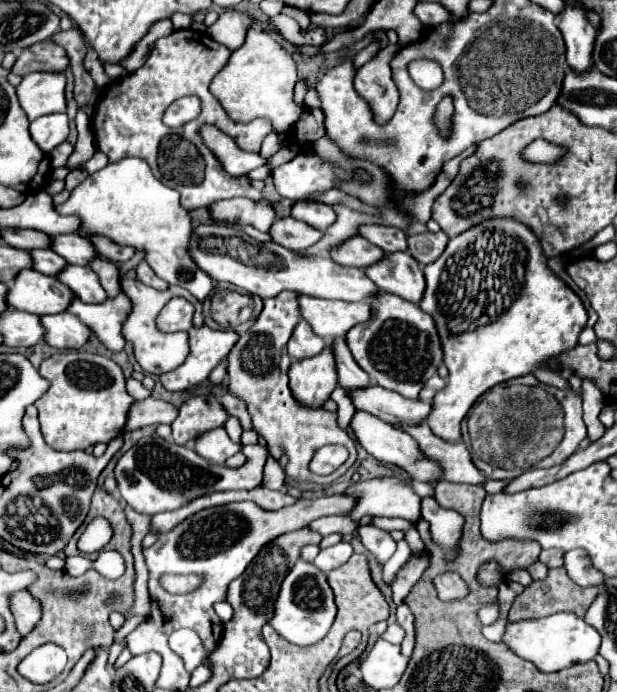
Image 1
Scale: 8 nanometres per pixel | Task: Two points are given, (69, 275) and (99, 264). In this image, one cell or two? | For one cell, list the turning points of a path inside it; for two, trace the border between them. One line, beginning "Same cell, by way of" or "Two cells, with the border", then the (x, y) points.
Two cells, with the border (89, 266), (97, 273), (97, 276), (99, 276), (99, 280), (101, 281), (103, 288), (108, 292), (108, 298)

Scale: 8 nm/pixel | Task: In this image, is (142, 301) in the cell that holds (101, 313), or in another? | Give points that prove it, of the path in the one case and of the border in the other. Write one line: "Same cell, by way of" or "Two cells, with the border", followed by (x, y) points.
Two cells, with the border (121, 288), (127, 293), (127, 296), (129, 296), (133, 303), (133, 311), (129, 314), (122, 329), (126, 341)

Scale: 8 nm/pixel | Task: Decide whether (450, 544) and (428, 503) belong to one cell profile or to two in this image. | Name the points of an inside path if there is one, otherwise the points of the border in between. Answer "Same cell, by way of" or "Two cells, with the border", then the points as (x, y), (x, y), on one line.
Same cell, by way of (430, 517)

